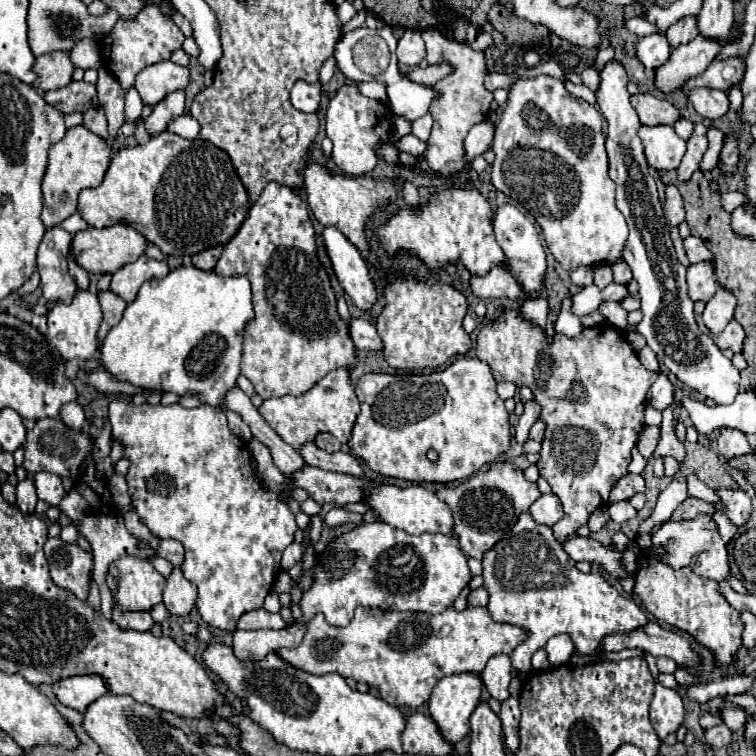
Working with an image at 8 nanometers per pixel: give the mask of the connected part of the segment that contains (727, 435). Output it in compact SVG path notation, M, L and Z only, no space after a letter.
M722 428L720 430L720 436L716 440L716 450L726 460L730 460L734 456L742 456L742 454L752 452L746 436L742 432L738 432L736 428Z

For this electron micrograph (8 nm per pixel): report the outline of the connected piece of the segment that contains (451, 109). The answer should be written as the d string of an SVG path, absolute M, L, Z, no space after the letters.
M428 28L422 32L422 38L426 42L426 50L428 50L428 62L451 62L452 74L448 74L446 78L438 80L432 88L438 92L436 98L430 104L430 114L434 118L434 126L432 126L432 134L428 140L428 150L426 150L426 162L430 164L430 168L448 178L460 170L466 168L466 156L464 156L464 138L468 134L468 130L474 124L480 124L482 120L486 120L486 112L490 110L490 102L492 102L492 92L488 92L482 82L486 76L486 62L484 62L484 52L472 50L468 44L457 42L456 40L448 40L444 38L438 30Z

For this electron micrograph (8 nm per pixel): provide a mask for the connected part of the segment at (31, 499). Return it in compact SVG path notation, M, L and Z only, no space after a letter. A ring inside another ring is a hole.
M28 476L26 480L18 482L18 486L16 486L16 508L24 514L34 514L36 502L38 502L36 486L34 486L32 476Z

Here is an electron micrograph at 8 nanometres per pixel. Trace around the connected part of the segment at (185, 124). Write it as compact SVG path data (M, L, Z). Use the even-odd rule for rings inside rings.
M182 114L182 116L174 118L174 120L168 124L166 130L172 132L172 134L182 136L182 138L186 138L186 140L196 140L196 138L200 136L200 124L198 124L198 120L194 120L190 114Z

